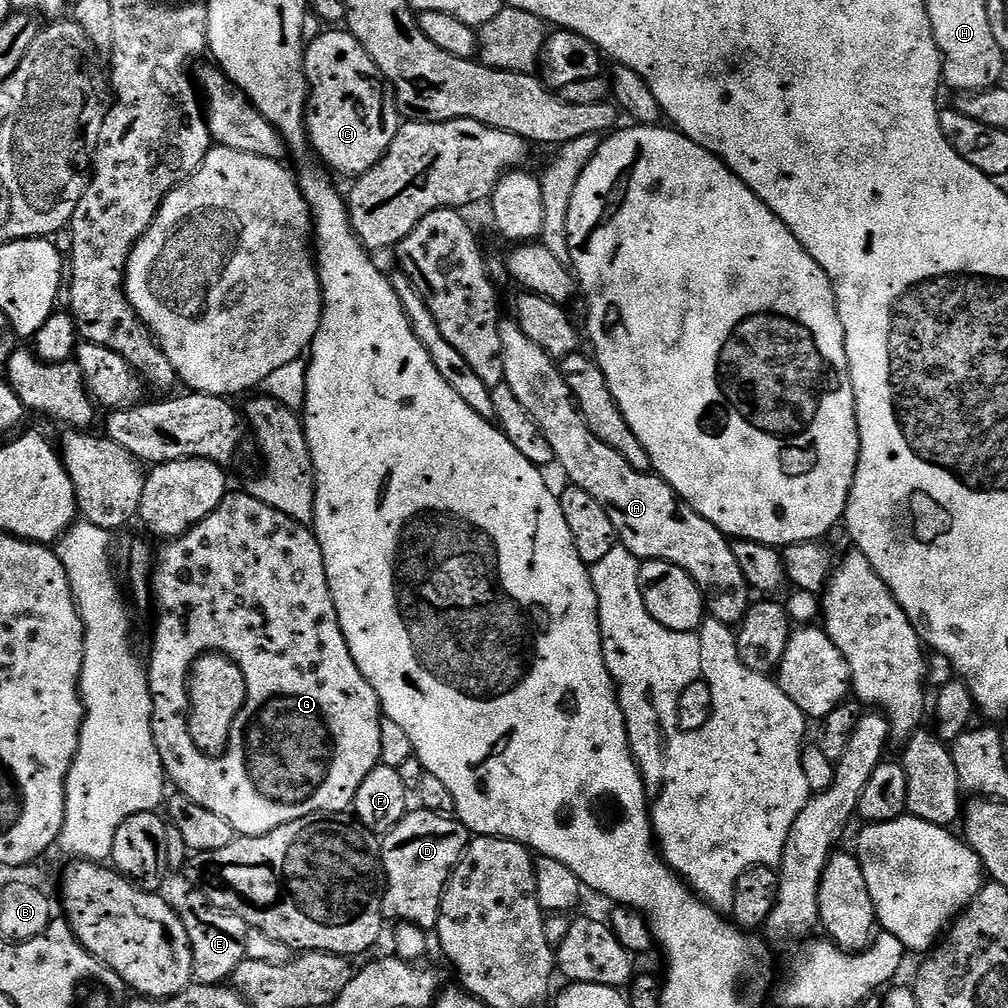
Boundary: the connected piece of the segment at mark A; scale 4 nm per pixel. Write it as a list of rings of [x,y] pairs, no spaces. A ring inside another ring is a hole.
[[[515,318],[501,319],[500,337],[504,383],[510,386],[510,390],[514,390],[514,398],[522,402],[526,414],[530,414],[530,418],[538,422],[538,430],[546,434],[546,442],[550,442],[550,447],[556,455],[555,463],[560,464],[561,470],[568,475],[567,483],[598,498],[602,510],[606,510],[606,514],[610,514],[610,522],[614,522],[617,541],[626,550],[630,550],[630,554],[634,554],[637,560],[665,560],[686,570],[686,574],[694,578],[700,593],[704,595],[707,615],[729,626],[739,625],[748,612],[750,589],[742,569],[738,567],[738,561],[734,558],[729,537],[719,532],[710,522],[706,522],[706,518],[702,518],[702,514],[695,512],[685,500],[682,500],[662,477],[652,472],[634,470],[634,466],[630,466],[630,462],[626,462],[626,458],[618,454],[618,450],[610,450],[606,442],[594,438],[590,426],[586,426],[580,409],[576,406],[576,399],[572,396],[570,386],[566,386],[566,378],[562,378],[559,363],[553,360],[552,355],[546,350],[542,350],[538,342],[530,342],[530,338],[526,338],[526,333],[522,326],[518,326]]]

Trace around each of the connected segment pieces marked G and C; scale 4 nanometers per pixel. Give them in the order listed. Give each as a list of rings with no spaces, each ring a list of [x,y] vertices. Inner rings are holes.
[[[233,491],[231,494],[224,497],[224,500],[214,510],[214,514],[210,514],[202,522],[198,522],[198,526],[194,526],[185,536],[178,536],[175,540],[167,541],[163,546],[164,549],[158,552],[154,560],[154,571],[150,577],[150,588],[154,593],[154,604],[156,600],[156,633],[152,636],[152,657],[146,660],[146,671],[148,674],[148,685],[150,686],[150,694],[152,695],[152,729],[154,730],[154,746],[158,746],[158,754],[162,758],[162,766],[164,767],[167,779],[170,781],[179,795],[190,798],[194,802],[198,802],[198,806],[206,806],[206,810],[211,810],[214,814],[219,814],[221,818],[226,818],[226,822],[230,822],[230,826],[234,826],[234,830],[240,836],[261,836],[270,830],[278,830],[278,826],[286,826],[290,822],[294,822],[298,818],[306,818],[323,814],[325,812],[348,812],[352,808],[354,798],[358,794],[358,786],[362,786],[362,782],[366,778],[366,774],[370,774],[370,770],[374,770],[376,765],[380,763],[380,751],[382,750],[382,730],[380,729],[380,721],[382,719],[382,709],[378,694],[370,686],[370,682],[366,682],[366,678],[362,674],[362,670],[358,670],[358,666],[354,662],[354,658],[350,654],[350,650],[346,646],[346,638],[342,634],[342,626],[338,622],[338,614],[334,606],[334,598],[330,594],[330,586],[326,578],[326,566],[322,558],[322,550],[316,541],[315,531],[309,525],[299,524],[298,521],[292,520],[286,514],[276,512],[270,506],[266,506],[266,502],[258,502],[258,498],[248,495],[247,491]],[[208,653],[220,653],[223,656],[228,656],[235,662],[245,675],[246,686],[248,687],[248,699],[252,704],[260,704],[260,709],[256,712],[256,741],[253,742],[252,748],[256,753],[252,757],[248,756],[232,756],[233,754],[225,754],[216,759],[212,759],[206,753],[200,752],[198,746],[195,745],[194,739],[191,738],[190,726],[188,725],[189,713],[189,673],[200,656]]]
[[[324,30],[321,36],[316,36],[313,40],[311,37],[304,50],[304,73],[309,87],[306,127],[311,149],[325,160],[321,161],[333,173],[341,172],[349,178],[366,174],[366,170],[373,168],[386,154],[402,123],[392,85],[384,77],[382,70],[378,70],[378,66],[358,42],[358,38],[354,38],[347,30]]]

